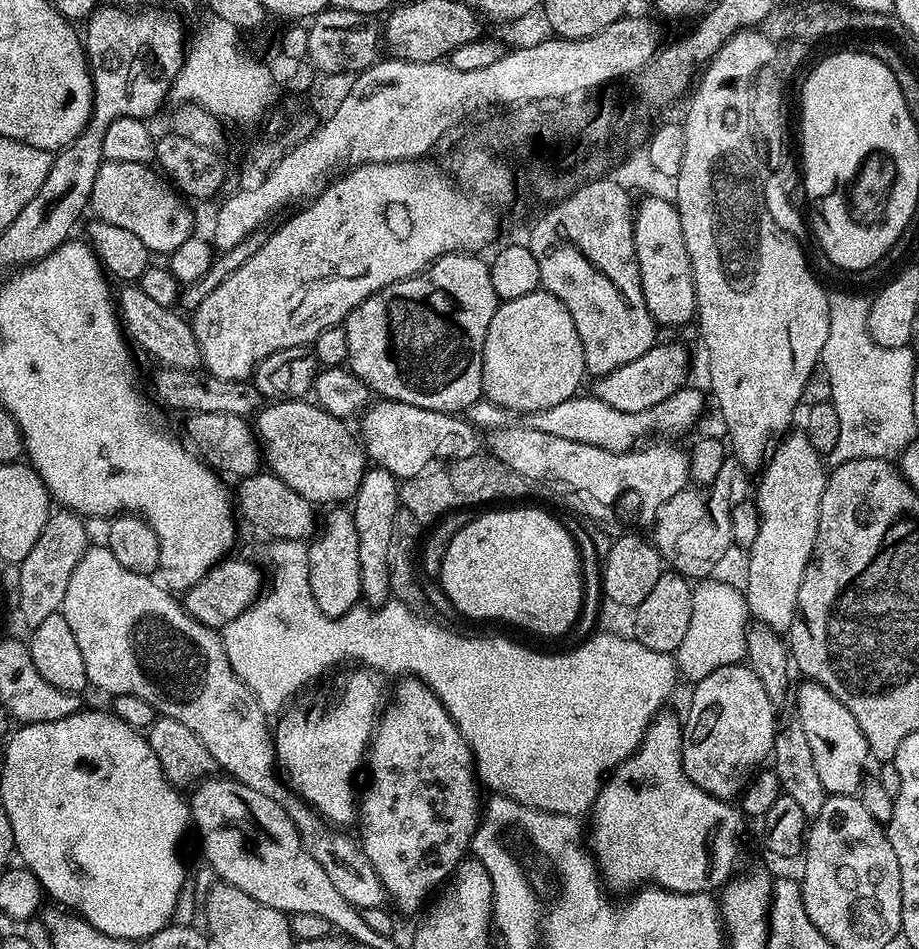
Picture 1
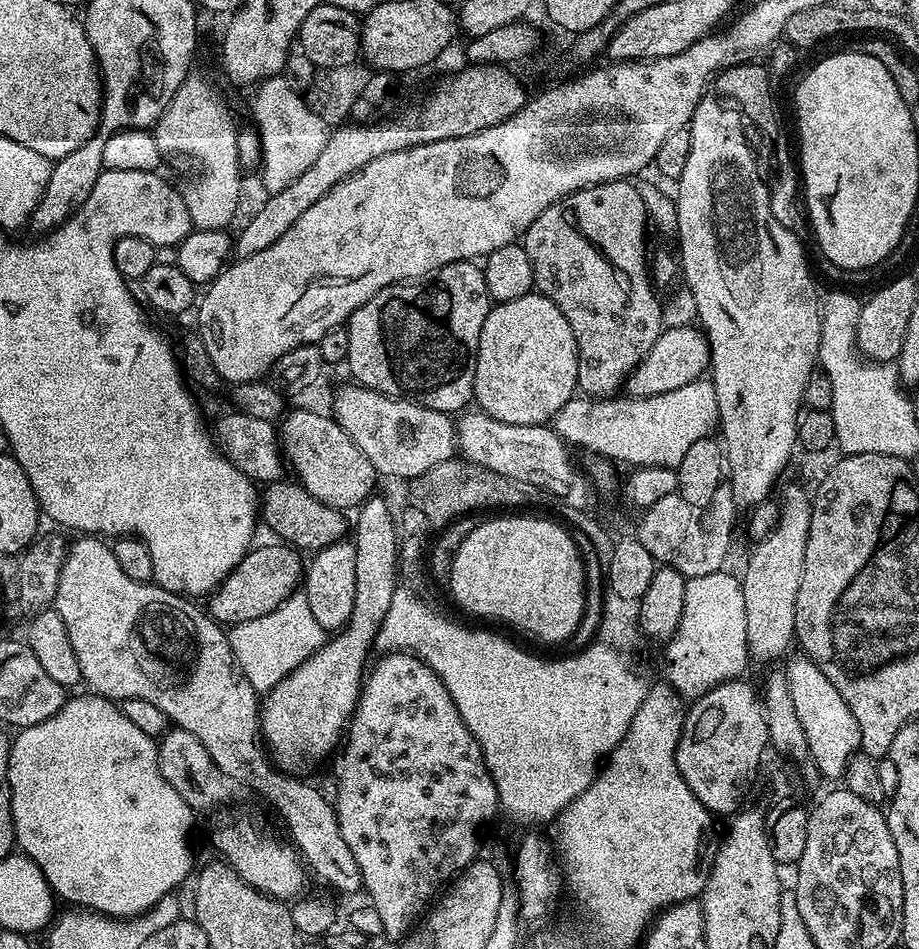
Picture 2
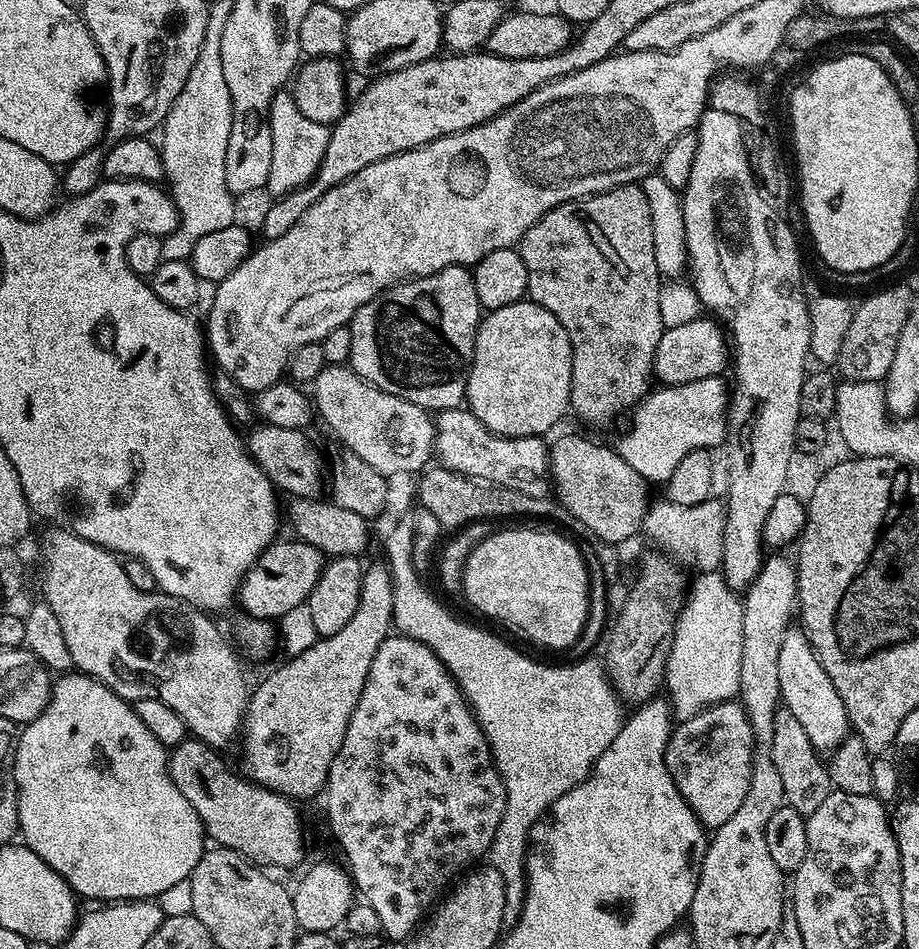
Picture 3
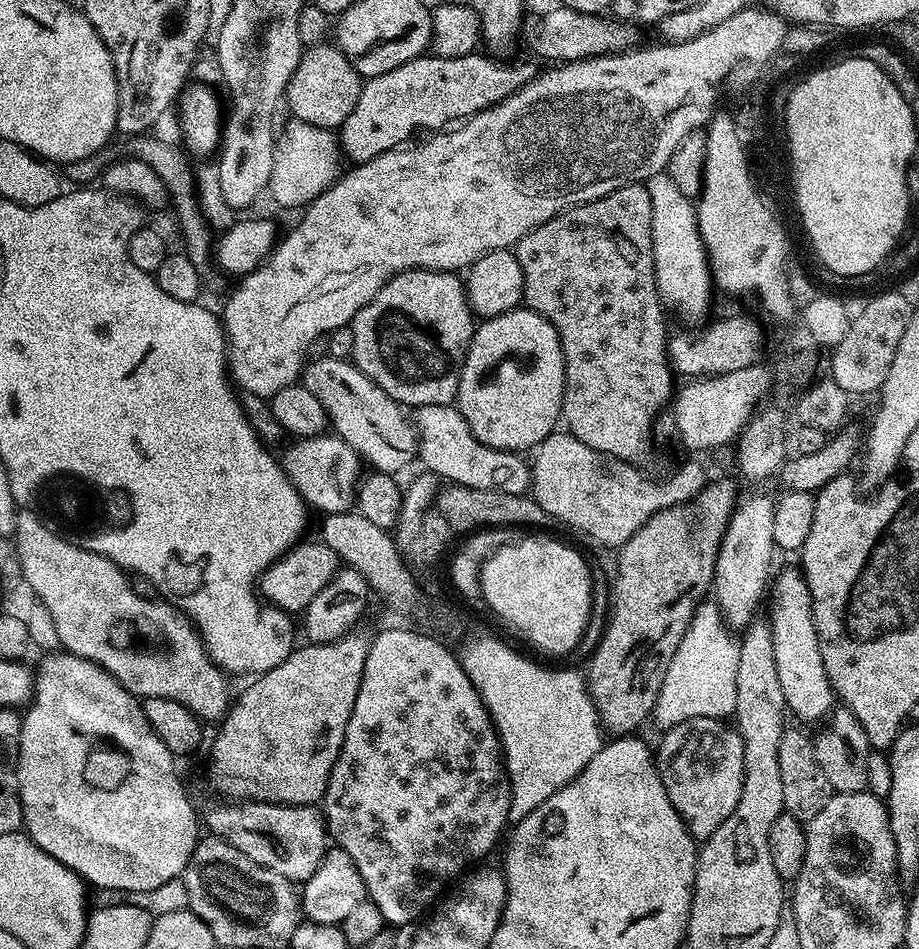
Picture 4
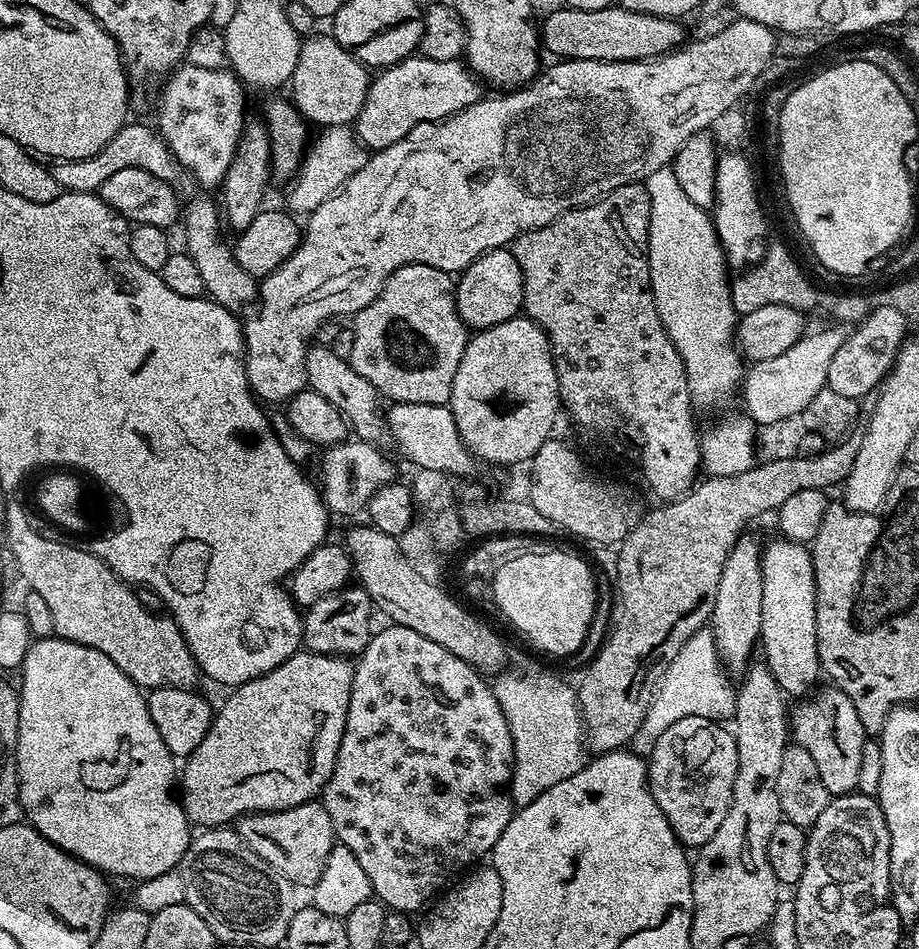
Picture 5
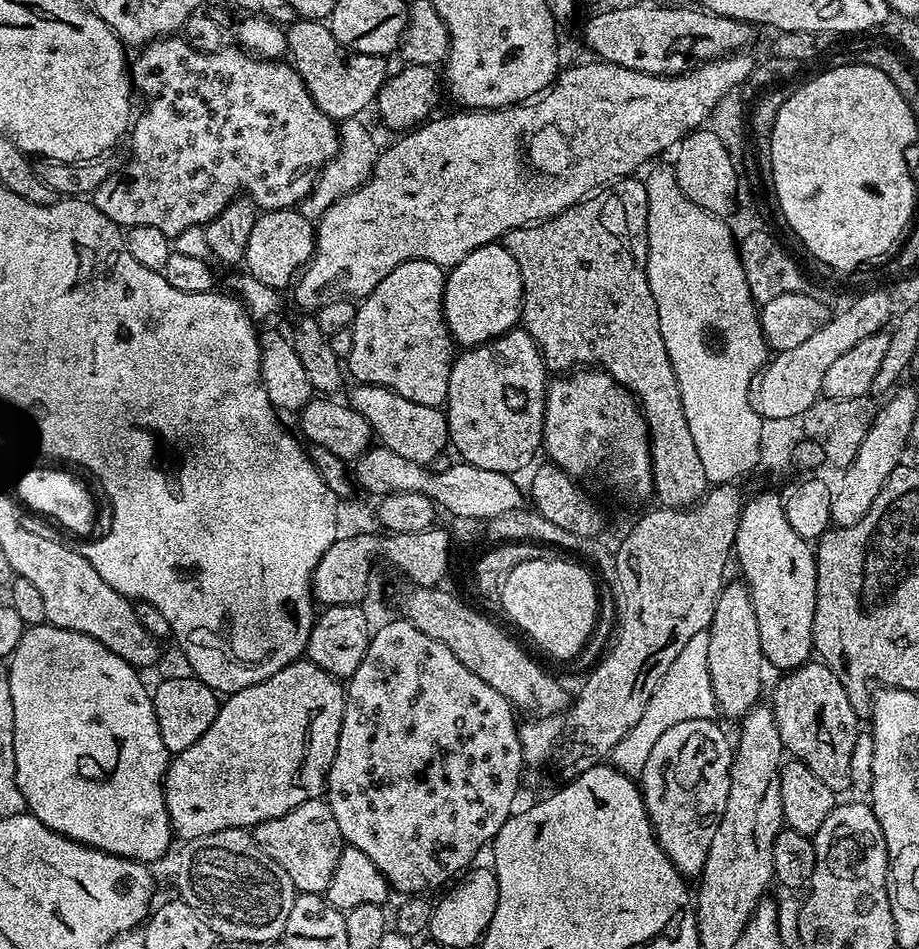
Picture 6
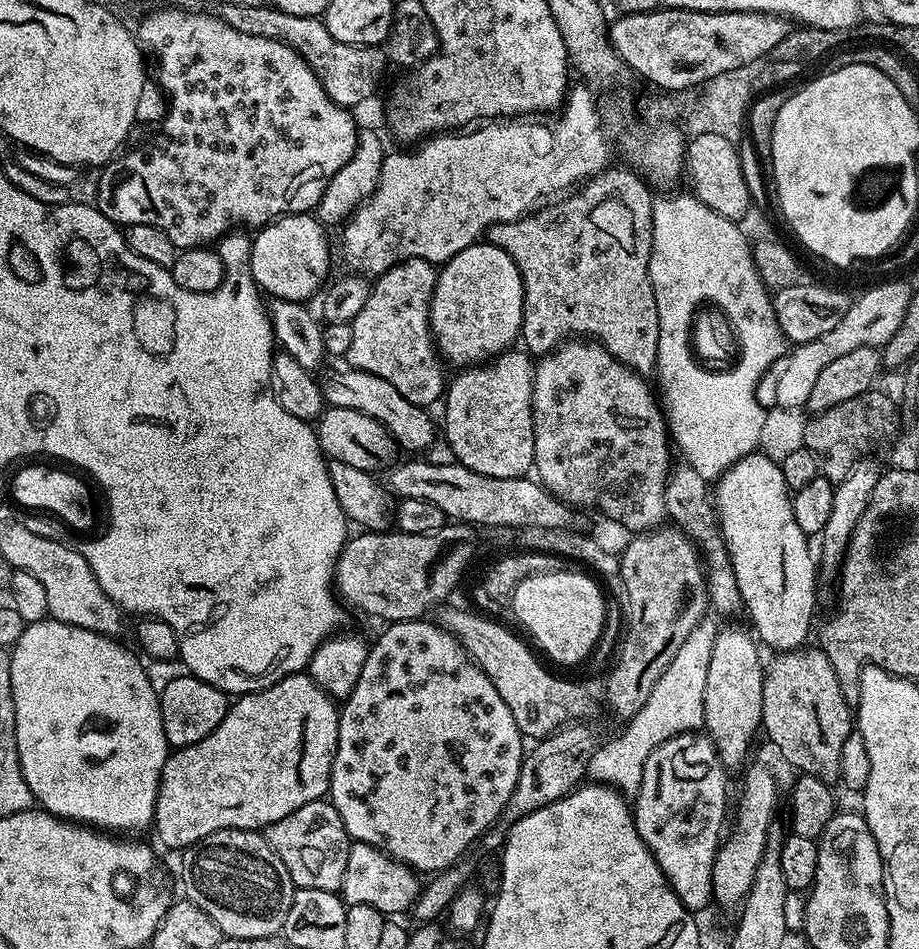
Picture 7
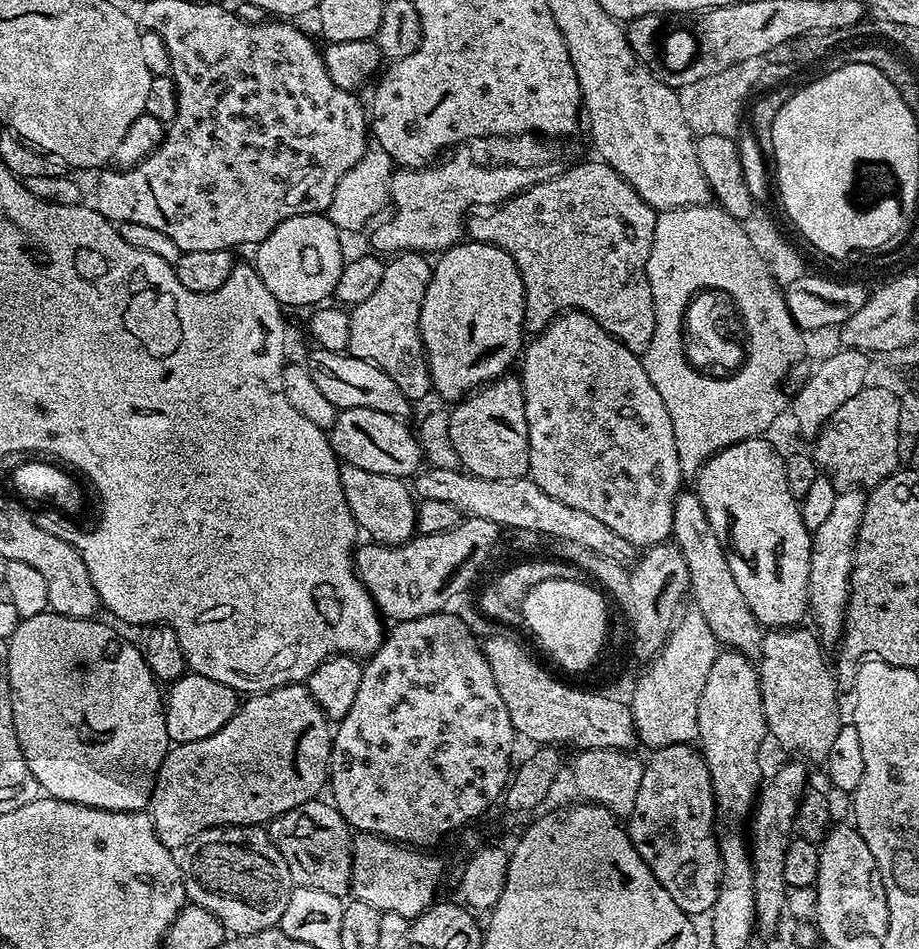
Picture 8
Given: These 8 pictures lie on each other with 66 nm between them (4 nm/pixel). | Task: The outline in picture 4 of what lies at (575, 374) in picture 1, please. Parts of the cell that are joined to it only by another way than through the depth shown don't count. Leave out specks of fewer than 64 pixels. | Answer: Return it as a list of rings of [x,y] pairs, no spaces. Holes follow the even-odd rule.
[[[527,306],[511,308],[509,312],[503,312],[497,316],[489,316],[483,322],[477,323],[472,333],[472,341],[468,347],[468,353],[464,359],[464,369],[458,382],[458,394],[454,401],[454,407],[462,414],[462,418],[466,418],[466,426],[470,426],[474,438],[478,438],[478,442],[498,450],[519,452],[521,454],[527,453],[527,448],[529,450],[535,449],[548,435],[557,431],[564,410],[564,355],[558,338],[558,330],[554,330],[554,326],[549,320],[542,318],[542,314],[532,312]]]

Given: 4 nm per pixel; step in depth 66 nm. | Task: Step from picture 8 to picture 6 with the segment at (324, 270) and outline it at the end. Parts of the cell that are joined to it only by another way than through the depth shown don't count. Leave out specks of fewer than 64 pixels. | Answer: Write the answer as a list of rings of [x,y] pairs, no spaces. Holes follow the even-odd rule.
[[[279,208],[273,212],[261,211],[257,215],[254,222],[254,230],[250,230],[248,241],[246,242],[244,264],[246,265],[247,275],[258,278],[258,282],[266,282],[266,286],[284,290],[284,287],[287,289],[299,277],[315,253],[316,229],[313,221],[305,218],[296,208]]]

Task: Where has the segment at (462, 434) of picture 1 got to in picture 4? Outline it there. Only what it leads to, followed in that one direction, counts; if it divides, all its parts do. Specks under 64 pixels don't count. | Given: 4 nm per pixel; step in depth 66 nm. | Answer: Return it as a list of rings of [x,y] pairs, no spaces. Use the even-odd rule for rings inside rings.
[[[317,356],[304,365],[302,382],[328,415],[331,431],[344,439],[360,455],[365,465],[375,471],[400,474],[411,460],[418,456],[418,433],[415,423],[406,413],[405,405],[399,404],[382,386],[378,386],[351,359],[333,356]]]

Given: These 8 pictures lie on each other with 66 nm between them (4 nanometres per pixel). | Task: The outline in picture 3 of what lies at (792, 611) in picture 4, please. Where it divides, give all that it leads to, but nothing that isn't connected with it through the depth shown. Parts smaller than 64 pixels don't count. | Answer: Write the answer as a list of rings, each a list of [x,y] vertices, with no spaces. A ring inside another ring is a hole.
[[[789,627],[788,633],[782,638],[782,650],[778,654],[778,686],[783,707],[798,718],[798,723],[806,729],[810,742],[821,754],[831,753],[847,736],[850,725],[846,706],[842,706],[842,698],[838,698],[838,690],[834,690],[834,682],[822,670],[822,662],[814,654],[803,628]]]

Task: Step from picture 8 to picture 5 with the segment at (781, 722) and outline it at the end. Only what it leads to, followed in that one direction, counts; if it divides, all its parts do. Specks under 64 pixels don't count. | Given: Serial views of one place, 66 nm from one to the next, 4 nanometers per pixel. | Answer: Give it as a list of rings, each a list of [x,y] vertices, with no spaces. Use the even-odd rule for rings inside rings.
[[[817,687],[811,695],[797,703],[801,703],[797,708],[791,709],[790,736],[794,743],[810,754],[810,758],[814,758],[829,797],[847,796],[858,789],[858,769],[862,767],[866,733],[858,718],[858,710],[854,710],[854,702],[846,698],[842,689],[827,687]]]

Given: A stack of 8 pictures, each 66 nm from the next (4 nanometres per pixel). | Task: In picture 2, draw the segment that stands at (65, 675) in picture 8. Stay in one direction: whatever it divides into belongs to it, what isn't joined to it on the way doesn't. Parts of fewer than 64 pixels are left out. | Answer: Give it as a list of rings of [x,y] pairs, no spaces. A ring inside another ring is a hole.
[[[99,694],[87,695],[73,695],[64,703],[62,710],[54,714],[54,718],[46,718],[46,722],[38,722],[38,726],[21,728],[15,733],[8,767],[10,810],[16,835],[15,847],[40,867],[48,885],[61,901],[69,900],[72,903],[69,905],[93,912],[103,912],[106,916],[117,918],[142,916],[162,897],[175,893],[181,882],[193,871],[192,848],[188,845],[188,835],[192,832],[194,809],[184,801],[182,794],[178,794],[178,790],[174,790],[174,786],[170,786],[170,782],[166,782],[166,778],[162,778],[162,770],[158,770],[157,741],[151,736],[142,734],[142,730],[138,730],[138,726],[134,726],[134,722],[130,722],[130,718],[122,714],[117,701]]]

